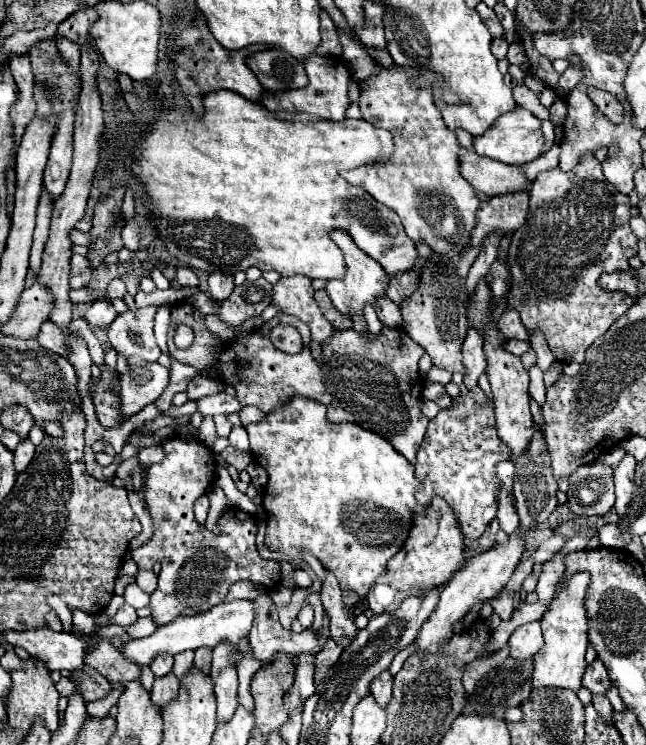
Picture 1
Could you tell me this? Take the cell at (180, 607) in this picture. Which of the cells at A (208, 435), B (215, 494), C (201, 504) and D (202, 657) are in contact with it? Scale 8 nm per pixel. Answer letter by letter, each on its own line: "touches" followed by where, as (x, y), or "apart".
A: touches (203, 444)
B: touches (216, 522)
C: touches (194, 511)
D: apart

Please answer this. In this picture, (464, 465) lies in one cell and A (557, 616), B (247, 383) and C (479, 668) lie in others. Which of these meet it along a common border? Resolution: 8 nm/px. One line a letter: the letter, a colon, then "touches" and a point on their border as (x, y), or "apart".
A: apart
B: touches (421, 442)
C: apart

